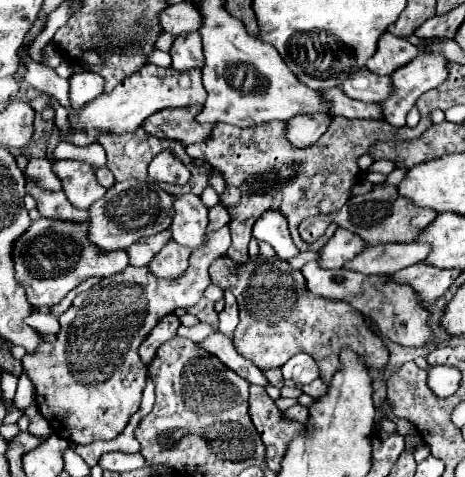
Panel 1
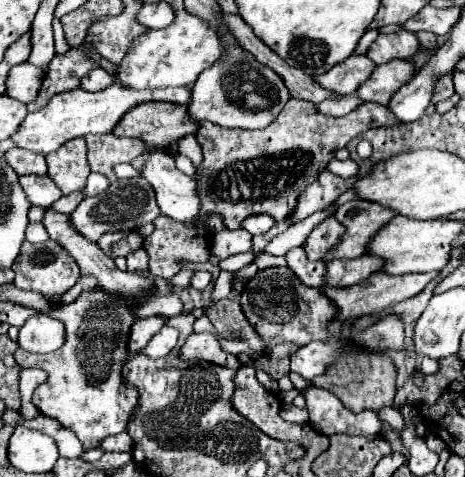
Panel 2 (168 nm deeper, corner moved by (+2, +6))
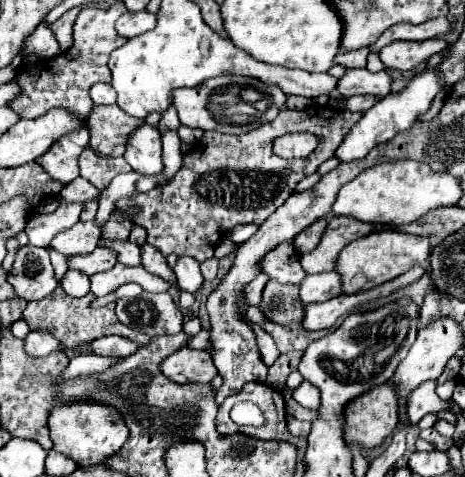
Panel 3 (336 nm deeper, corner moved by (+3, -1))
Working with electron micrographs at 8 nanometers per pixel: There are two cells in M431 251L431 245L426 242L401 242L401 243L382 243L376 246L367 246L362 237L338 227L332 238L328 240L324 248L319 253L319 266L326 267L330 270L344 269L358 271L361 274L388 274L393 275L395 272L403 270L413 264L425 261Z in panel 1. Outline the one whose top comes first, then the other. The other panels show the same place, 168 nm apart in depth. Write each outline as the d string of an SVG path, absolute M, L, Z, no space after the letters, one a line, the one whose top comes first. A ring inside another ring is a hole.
M338 227L332 238L328 240L319 253L319 266L330 270L342 269L345 264L354 260L367 248L366 241L362 237Z
M426 242L382 243L367 246L358 257L343 267L366 275L393 275L403 268L425 261L430 251L431 245Z

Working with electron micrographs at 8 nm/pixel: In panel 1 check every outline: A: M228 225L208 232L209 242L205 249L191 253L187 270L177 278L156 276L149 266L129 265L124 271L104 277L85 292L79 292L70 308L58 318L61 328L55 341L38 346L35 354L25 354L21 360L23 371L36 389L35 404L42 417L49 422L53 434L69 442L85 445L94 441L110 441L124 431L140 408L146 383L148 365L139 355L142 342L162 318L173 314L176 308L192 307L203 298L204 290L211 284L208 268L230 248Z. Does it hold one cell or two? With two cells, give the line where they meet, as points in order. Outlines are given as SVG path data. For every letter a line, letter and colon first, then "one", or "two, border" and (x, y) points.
A: one

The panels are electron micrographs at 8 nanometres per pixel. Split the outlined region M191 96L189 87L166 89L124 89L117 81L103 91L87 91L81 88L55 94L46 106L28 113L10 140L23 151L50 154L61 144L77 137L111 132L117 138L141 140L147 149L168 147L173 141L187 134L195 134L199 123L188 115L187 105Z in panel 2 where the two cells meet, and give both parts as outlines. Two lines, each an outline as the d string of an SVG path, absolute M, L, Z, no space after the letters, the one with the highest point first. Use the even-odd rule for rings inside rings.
M117 81L103 91L87 91L83 90L82 87L75 88L71 91L55 94L42 109L28 113L10 140L14 142L16 148L21 148L23 151L47 155L60 148L61 144L65 144L68 140L111 132L116 123L120 121L121 116L124 116L124 113L133 106L148 101L161 101L187 107L189 96L191 96L189 87L136 90L124 89Z
M148 101L129 108L128 112L121 116L120 121L116 123L111 130L113 136L117 138L133 138L141 140L147 146L147 149L159 147L168 147L173 141L180 141L180 138L187 134L195 134L199 129L199 123L192 120L188 115L187 107L176 106L168 102Z

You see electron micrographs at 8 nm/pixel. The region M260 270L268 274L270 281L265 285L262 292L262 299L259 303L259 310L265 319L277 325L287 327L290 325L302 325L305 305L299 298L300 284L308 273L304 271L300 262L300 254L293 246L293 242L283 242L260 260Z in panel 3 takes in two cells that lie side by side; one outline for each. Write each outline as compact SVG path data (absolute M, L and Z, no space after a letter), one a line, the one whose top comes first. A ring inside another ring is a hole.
M283 242L268 251L260 260L260 270L274 281L297 286L300 286L308 274L301 265L300 254L293 242Z
M270 279L263 289L259 310L265 319L277 325L302 325L306 306L299 298L299 290L300 286Z

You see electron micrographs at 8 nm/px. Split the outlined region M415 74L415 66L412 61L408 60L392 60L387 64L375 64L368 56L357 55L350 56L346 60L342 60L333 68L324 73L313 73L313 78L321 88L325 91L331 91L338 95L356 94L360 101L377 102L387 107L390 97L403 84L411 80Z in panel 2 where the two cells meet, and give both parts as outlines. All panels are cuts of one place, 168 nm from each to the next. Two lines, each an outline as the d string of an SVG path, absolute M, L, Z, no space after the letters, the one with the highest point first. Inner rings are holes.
M350 56L324 73L313 73L313 78L325 91L338 95L355 94L358 86L372 75L377 64L368 56Z
M392 60L374 68L368 77L356 89L356 96L363 102L377 102L387 107L390 97L415 74L412 61Z

